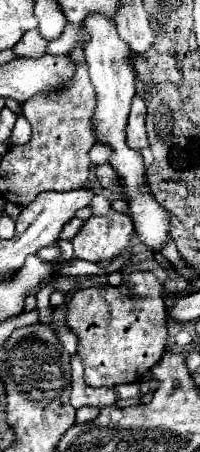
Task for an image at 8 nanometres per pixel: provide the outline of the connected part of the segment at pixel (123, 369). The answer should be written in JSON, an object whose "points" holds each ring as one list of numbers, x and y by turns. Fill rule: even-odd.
{"points":[[135,272,131,278,121,286,97,286,85,288,75,292,71,302,67,304,67,324,71,332,79,338,77,354,83,360,83,380,91,388,107,386,113,388,115,384,123,382,137,382,145,376,145,372,157,364,167,348,167,306,163,298,163,284,149,272],[129,290,135,290,135,296,129,296]]}

